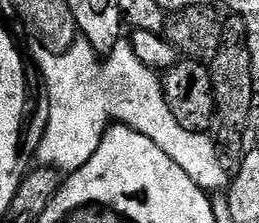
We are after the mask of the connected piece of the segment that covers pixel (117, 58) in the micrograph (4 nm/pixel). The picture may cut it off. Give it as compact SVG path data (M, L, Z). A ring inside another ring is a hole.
M81 37L72 40L69 44L71 44L69 49L62 55L61 59L57 60L55 64L47 63L41 69L44 74L44 81L53 83L52 91L45 95L45 100L51 107L56 106L57 100L63 100L64 111L57 112L56 110L53 114L50 114L48 119L47 145L49 141L50 147L53 148L54 164L59 165L59 162L65 162L65 171L69 173L85 166L88 159L91 159L91 156L98 150L105 130L115 122L116 124L126 125L131 130L139 131L141 135L146 135L147 139L151 139L168 158L178 163L179 167L182 167L183 171L186 171L187 175L192 177L193 181L196 181L197 185L206 192L215 193L215 191L223 189L225 191L228 188L231 177L222 163L214 139L206 133L185 131L177 123L166 103L160 76L156 73L156 70L145 66L140 61L128 40L120 39L116 43L104 60L106 62L103 67L101 67L100 56L86 38Z

